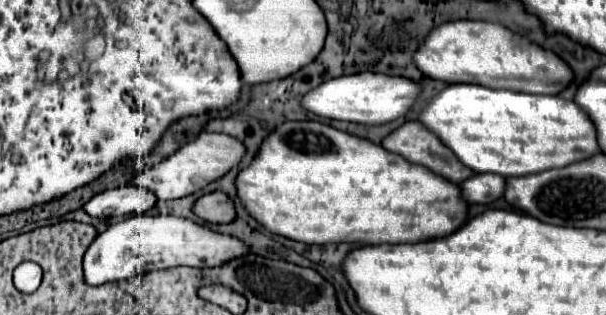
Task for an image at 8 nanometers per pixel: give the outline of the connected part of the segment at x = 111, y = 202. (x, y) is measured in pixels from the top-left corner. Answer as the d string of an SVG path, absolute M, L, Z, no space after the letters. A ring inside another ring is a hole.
M123 186L93 196L83 210L95 218L123 218L129 214L145 214L155 202L157 196L143 190L143 186Z

